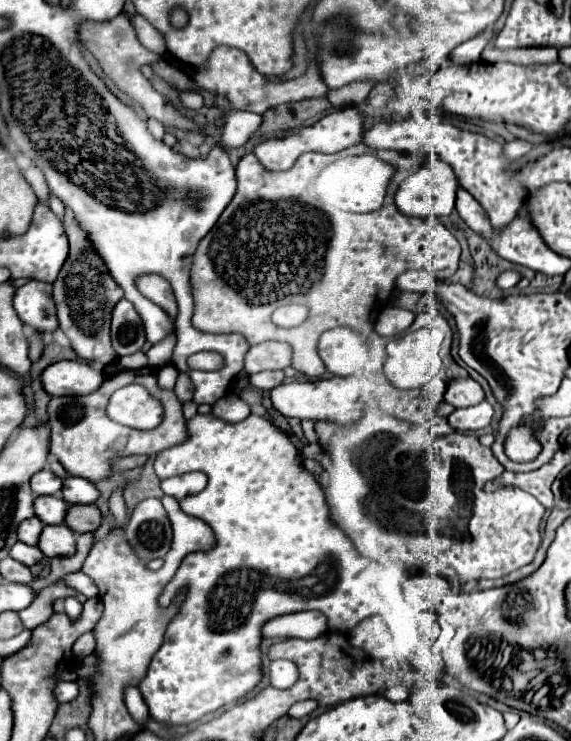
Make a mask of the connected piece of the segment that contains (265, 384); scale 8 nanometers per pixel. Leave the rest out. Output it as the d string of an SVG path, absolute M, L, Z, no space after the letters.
M277 370L277 372L257 372L257 374L251 376L251 384L259 390L271 390L277 384L281 384L283 378L285 378L285 374L281 370Z

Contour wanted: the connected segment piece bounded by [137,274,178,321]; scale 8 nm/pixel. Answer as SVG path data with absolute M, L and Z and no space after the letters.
M145 274L145 276L137 278L137 288L143 292L145 298L159 304L170 318L175 321L178 312L177 303L171 288L169 288L169 282L165 282L157 274Z

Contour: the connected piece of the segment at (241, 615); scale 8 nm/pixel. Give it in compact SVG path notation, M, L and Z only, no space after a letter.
M195 414L185 422L185 428L187 438L181 444L155 454L155 474L159 478L171 478L191 470L203 470L209 476L205 490L179 500L179 506L185 514L211 526L215 546L185 556L177 574L165 586L171 603L179 592L185 592L185 598L175 618L167 624L163 644L155 652L147 676L139 682L151 718L165 724L197 722L205 714L225 706L225 684L237 684L237 676L263 676L259 652L261 626L273 616L319 610L329 618L331 632L349 632L361 620L383 614L383 602L377 590L381 564L361 556L353 542L333 524L325 492L301 464L297 448L287 434L267 418L255 414L235 424L219 420L213 414Z

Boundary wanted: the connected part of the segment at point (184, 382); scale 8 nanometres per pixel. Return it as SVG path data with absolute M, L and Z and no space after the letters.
M181 372L177 378L177 384L175 384L175 394L179 396L181 402L187 402L193 398L193 382L191 382L189 376L185 372Z

